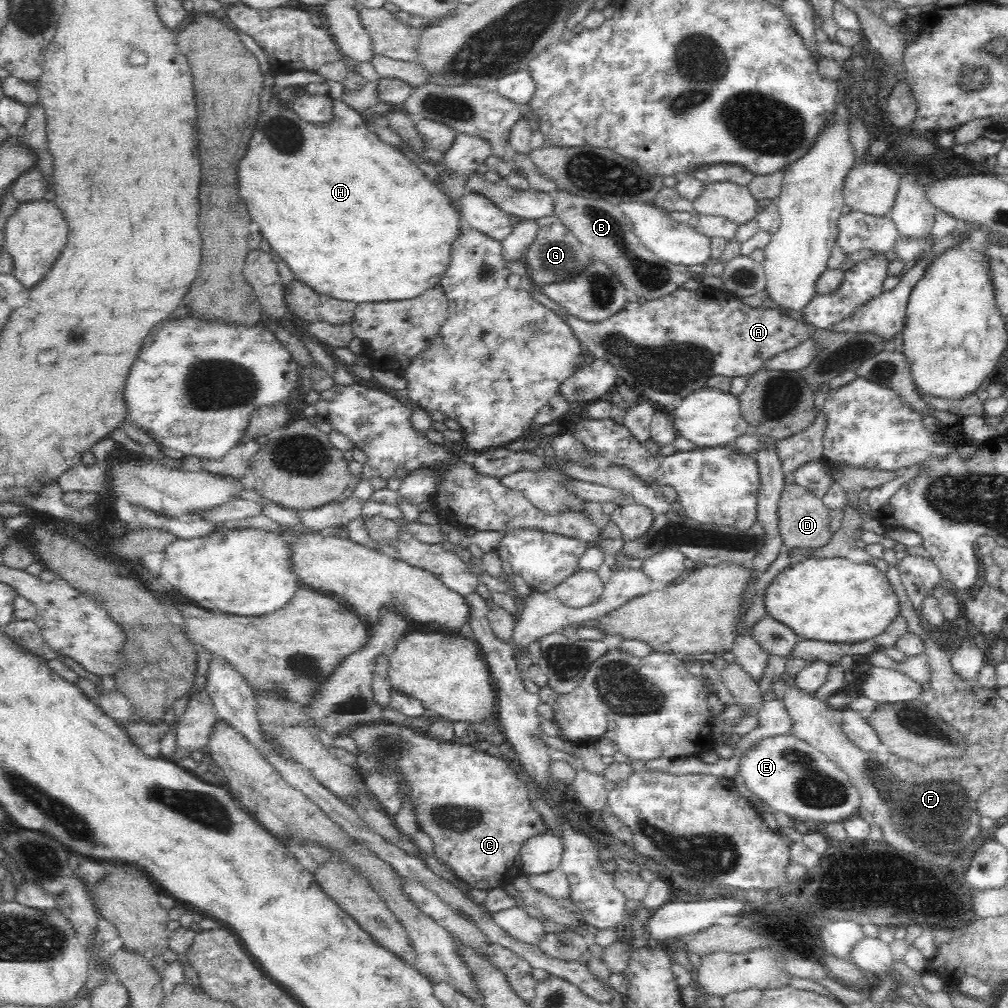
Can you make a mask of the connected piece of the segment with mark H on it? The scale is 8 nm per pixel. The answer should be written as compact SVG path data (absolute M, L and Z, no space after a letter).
M296 74L275 75L275 84L268 100L268 107L256 118L246 154L238 162L238 196L241 198L242 204L248 209L253 228L260 232L260 236L266 239L266 242L271 246L271 250L274 250L288 265L296 281L307 284L318 294L328 295L339 301L358 304L406 300L406 298L416 298L418 294L426 292L429 288L434 288L442 274L444 274L444 270L450 264L450 244L458 236L458 230L460 230L462 218L460 218L457 205L438 189L436 182L424 175L418 164L408 159L398 149L386 144L374 131L370 130L367 116L350 108L341 99L332 101L332 118L328 122L312 124L302 120L289 107L287 97L284 96L283 90L288 86L286 82L294 82L294 80L296 80Z

